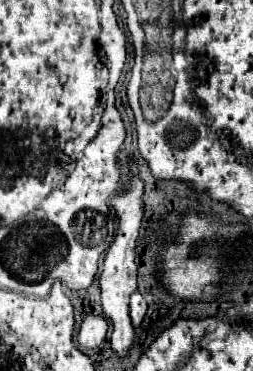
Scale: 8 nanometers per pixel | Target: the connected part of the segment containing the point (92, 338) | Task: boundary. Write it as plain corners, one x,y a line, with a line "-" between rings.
85,316
79,328
79,344
85,348
99,346
107,336
107,320
103,316

